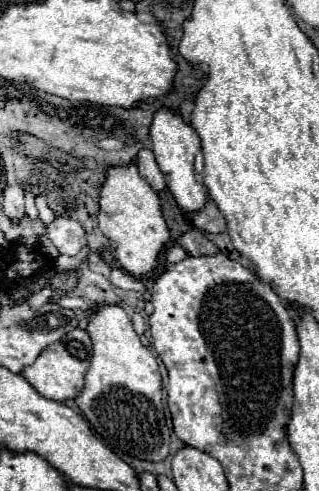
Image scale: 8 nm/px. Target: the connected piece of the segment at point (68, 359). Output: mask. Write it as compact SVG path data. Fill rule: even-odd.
M74 329L54 345L46 347L36 359L36 363L22 371L22 377L46 399L52 399L52 401L76 399L84 389L84 375L90 367L90 357L92 357L90 335L84 329Z

